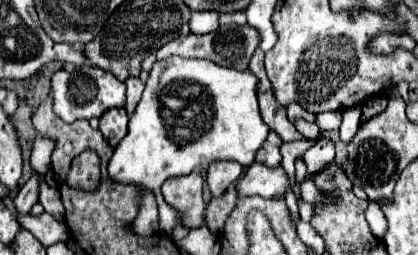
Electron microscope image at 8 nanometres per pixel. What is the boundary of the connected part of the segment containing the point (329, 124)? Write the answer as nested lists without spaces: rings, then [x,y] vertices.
[[[322,112],[316,116],[316,124],[320,130],[334,130],[334,128],[340,128],[340,122],[342,122],[342,112]]]

